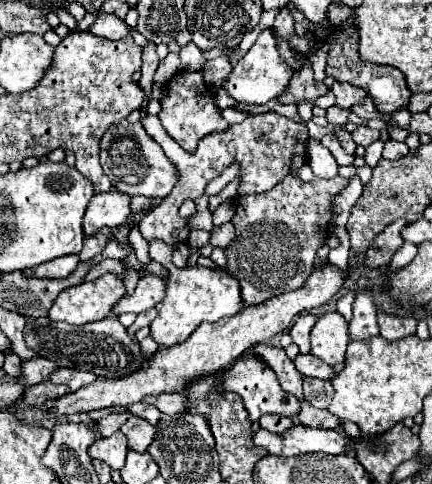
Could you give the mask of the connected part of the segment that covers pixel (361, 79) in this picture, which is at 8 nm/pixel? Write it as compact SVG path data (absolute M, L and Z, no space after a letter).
M351 17L351 25L345 29L331 31L327 37L333 37L333 43L327 51L327 69L325 73L331 75L335 81L347 81L351 85L359 85L369 93L369 97L377 103L377 109L383 115L393 115L399 107L405 107L409 103L411 91L405 85L403 73L395 67L389 65L375 65L375 63L365 63L359 57L359 35L357 35L357 19Z

